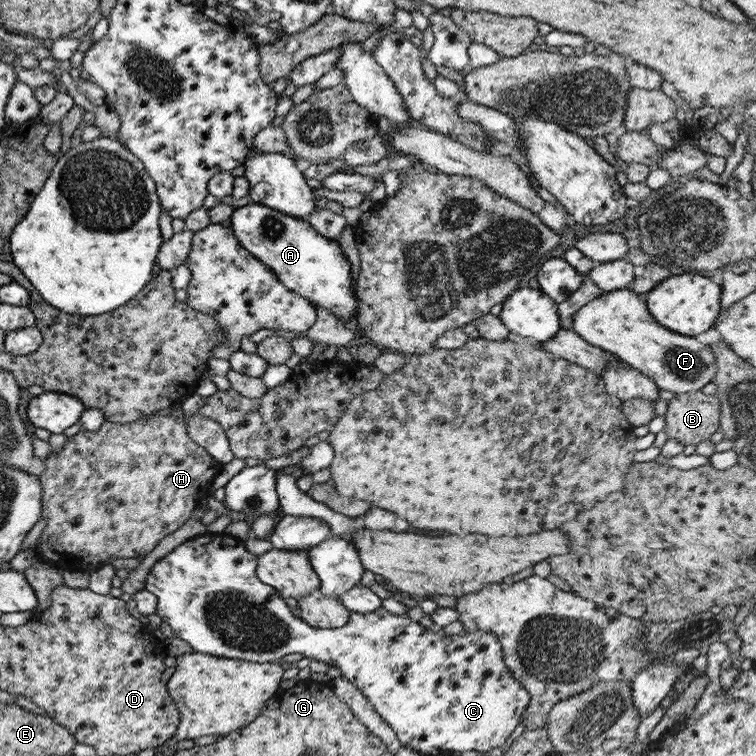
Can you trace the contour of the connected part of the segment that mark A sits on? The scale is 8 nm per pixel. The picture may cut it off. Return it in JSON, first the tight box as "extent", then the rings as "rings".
{"extent":[229,203,358,326],"rings":[[[255,203],[234,208],[229,220],[239,246],[267,266],[287,290],[311,301],[315,307],[321,305],[343,325],[354,326],[353,310],[355,308],[358,314],[358,298],[350,287],[346,255],[335,239],[318,234],[307,220]]]}

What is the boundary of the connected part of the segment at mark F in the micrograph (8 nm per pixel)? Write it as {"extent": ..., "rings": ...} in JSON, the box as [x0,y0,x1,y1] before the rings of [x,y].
{"extent":[572,289,716,393],"rings":[[[619,289],[603,292],[592,298],[587,304],[580,306],[572,314],[572,330],[579,338],[591,346],[618,358],[624,364],[638,370],[650,378],[661,390],[676,393],[689,393],[700,391],[705,384],[712,382],[716,373],[716,364],[713,351],[705,344],[697,342],[693,337],[682,336],[661,326],[650,314],[646,303],[639,300],[631,289]]]}

